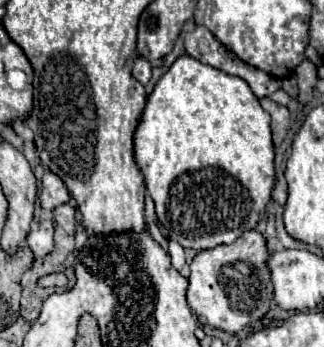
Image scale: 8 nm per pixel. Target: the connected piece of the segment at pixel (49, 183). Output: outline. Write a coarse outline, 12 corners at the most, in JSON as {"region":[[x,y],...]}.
{"region":[[50,170],[42,176],[40,204],[54,210],[70,200],[64,182]]}

